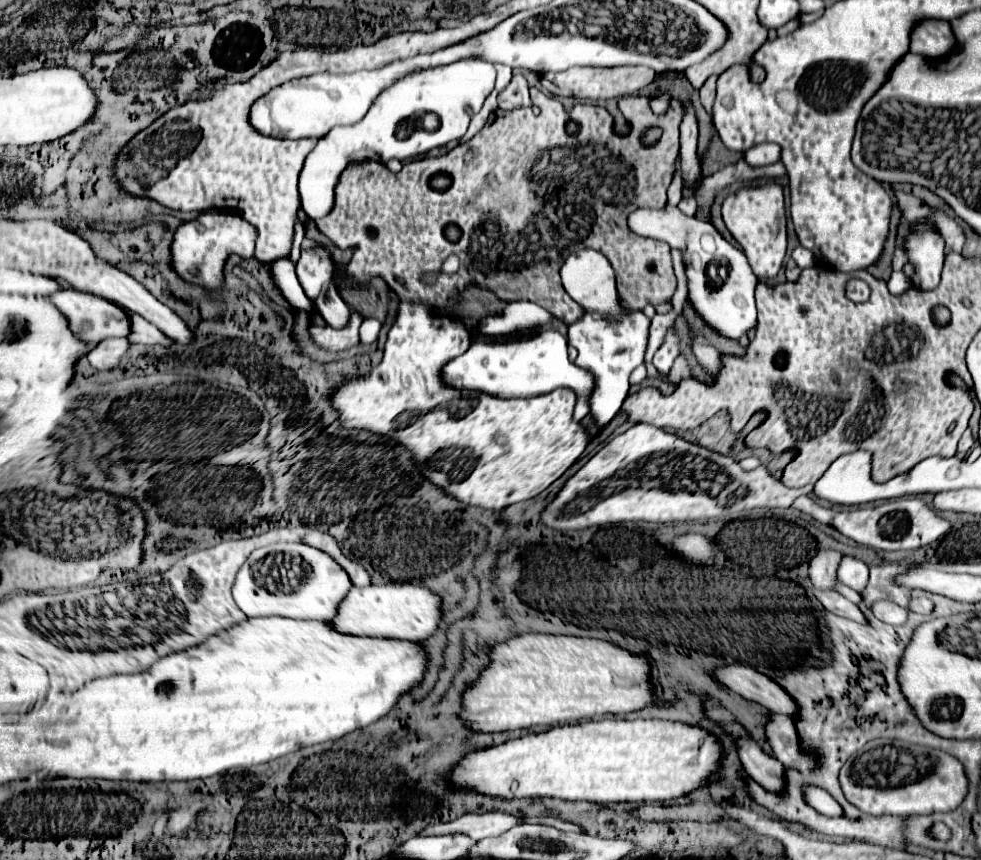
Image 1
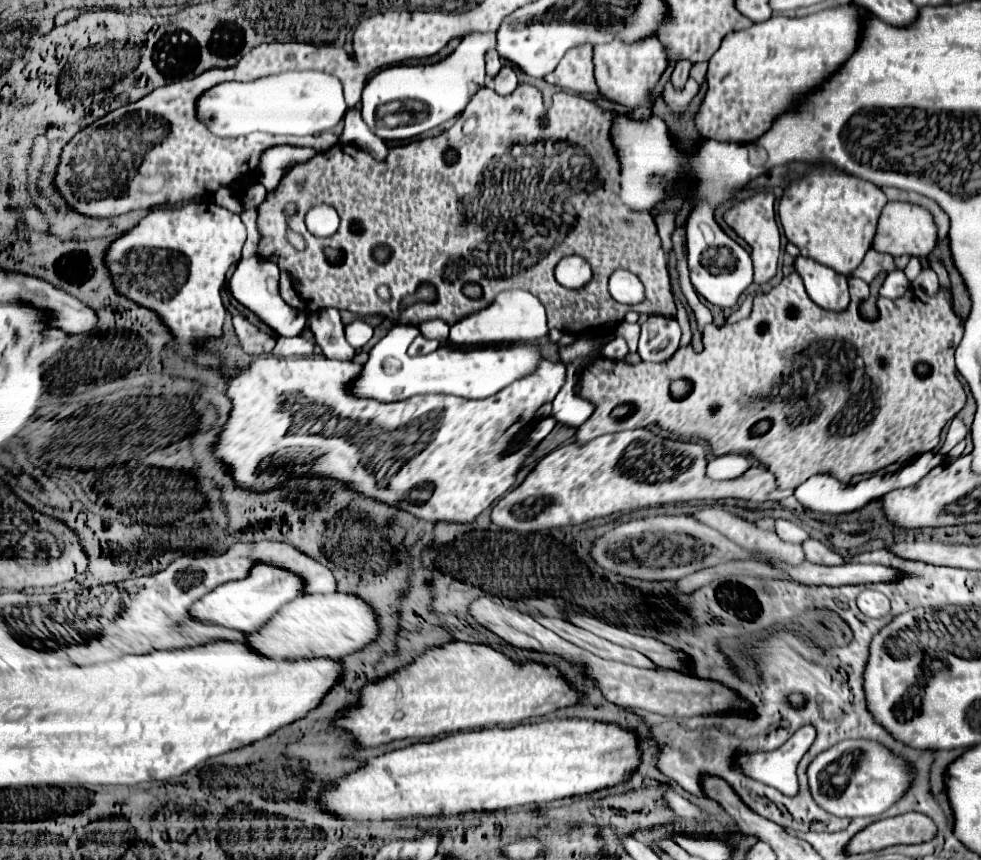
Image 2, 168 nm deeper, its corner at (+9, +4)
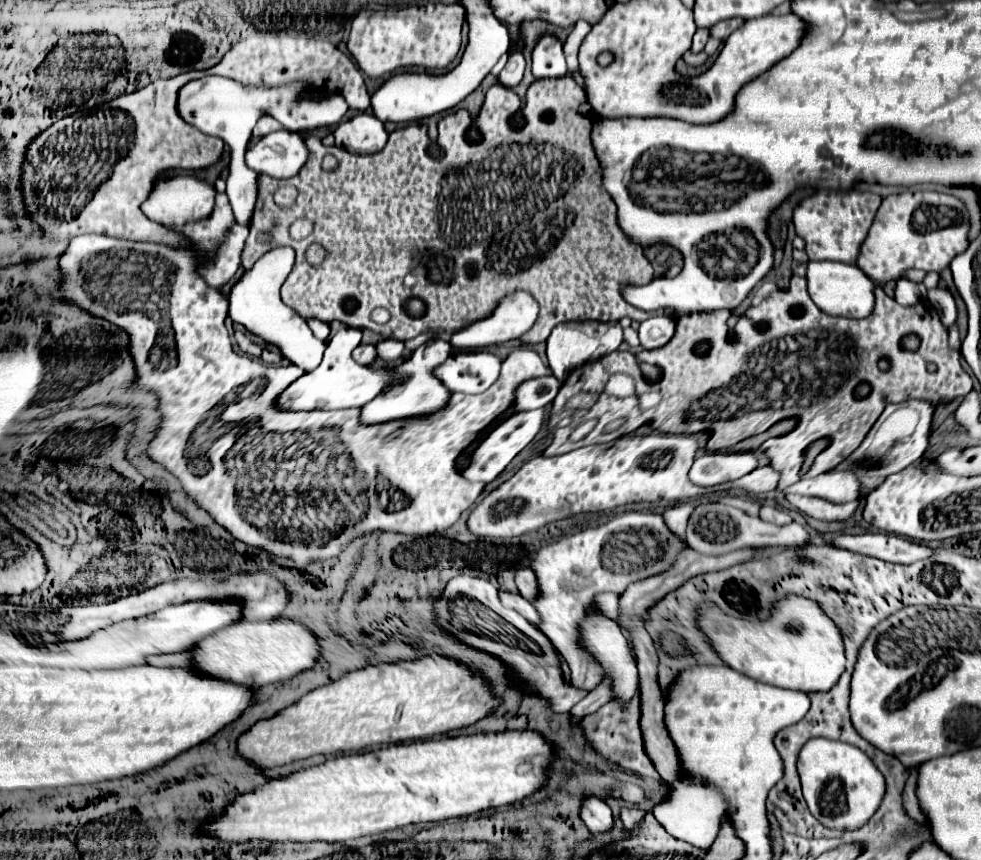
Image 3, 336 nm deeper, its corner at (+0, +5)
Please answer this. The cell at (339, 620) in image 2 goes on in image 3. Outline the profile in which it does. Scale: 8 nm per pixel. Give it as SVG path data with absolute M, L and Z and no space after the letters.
M289 617L243 621L239 625L225 627L219 633L199 641L197 649L199 657L193 661L195 669L211 673L213 677L227 677L229 681L239 681L255 687L291 679L307 669L313 669L323 655L323 647L319 645L313 629Z

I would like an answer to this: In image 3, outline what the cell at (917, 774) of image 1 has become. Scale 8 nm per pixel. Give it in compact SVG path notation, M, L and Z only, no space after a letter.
M811 739L799 753L803 797L811 813L829 829L859 829L871 819L885 797L885 777L871 757L855 745L829 739Z

